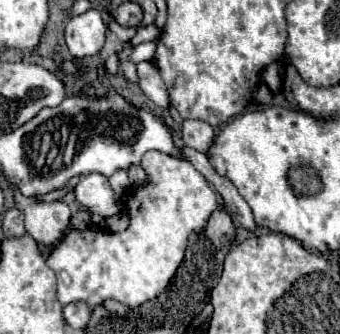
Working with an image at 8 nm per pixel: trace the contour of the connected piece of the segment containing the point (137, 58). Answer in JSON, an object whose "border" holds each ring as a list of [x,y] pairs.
{"border":[[[146,41],[146,43],[138,45],[138,47],[132,51],[130,59],[132,59],[134,63],[140,63],[140,61],[150,61],[150,59],[154,57],[154,49],[156,49],[156,41]]]}

